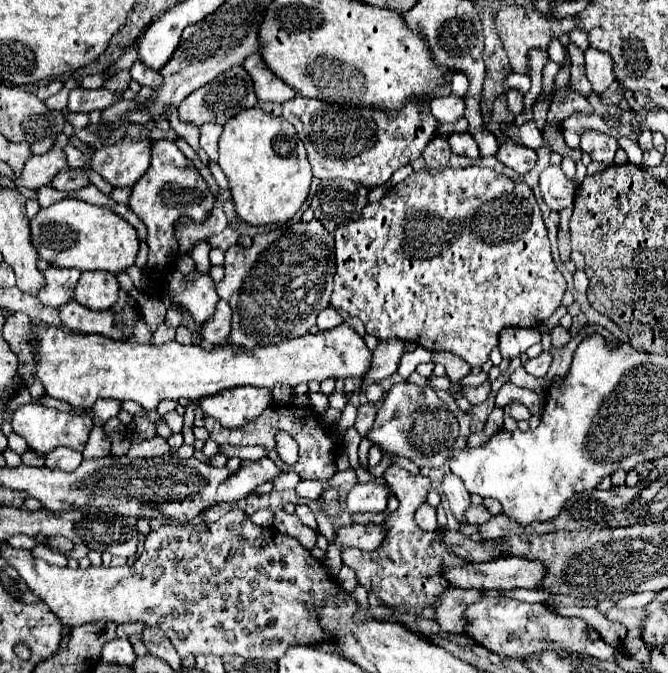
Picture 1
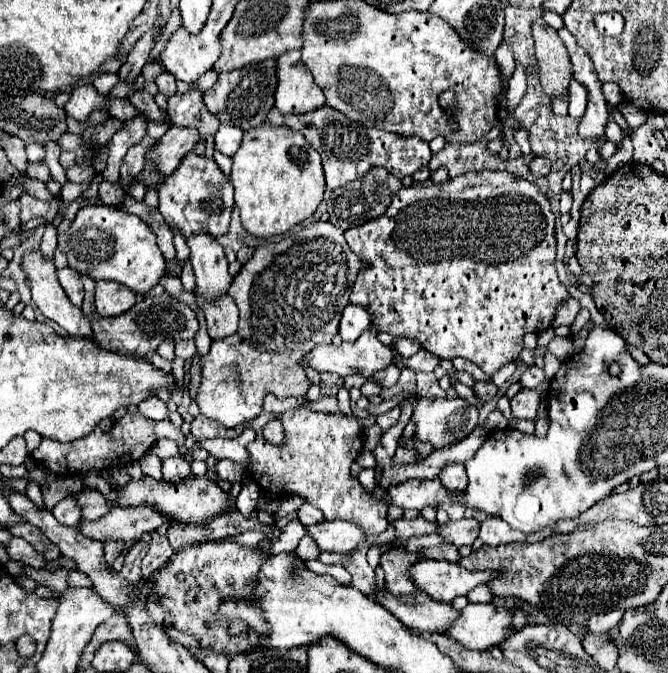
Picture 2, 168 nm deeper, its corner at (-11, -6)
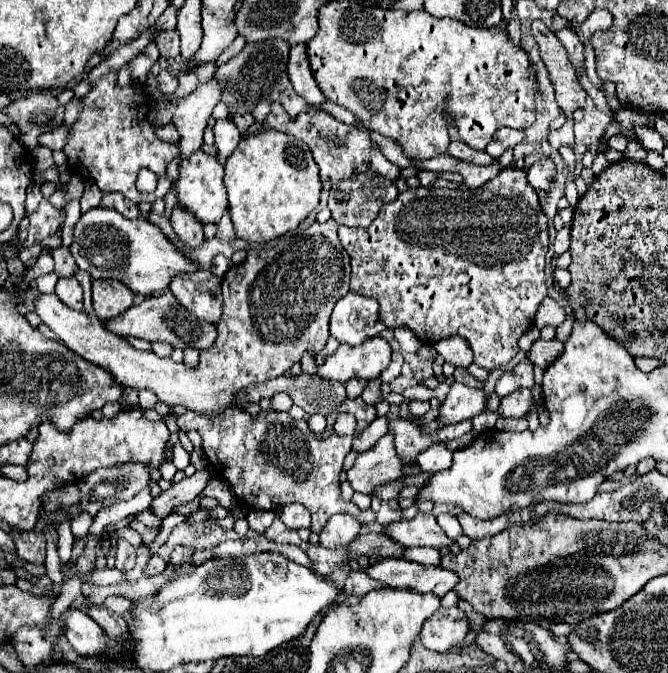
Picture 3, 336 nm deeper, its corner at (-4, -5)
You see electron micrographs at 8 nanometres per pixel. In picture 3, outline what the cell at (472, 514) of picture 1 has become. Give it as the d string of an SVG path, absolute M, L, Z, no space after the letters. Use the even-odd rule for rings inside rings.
M418 514L414 520L400 520L394 522L386 528L386 534L392 536L394 542L402 546L430 546L430 548L440 548L440 546L452 546L456 544L454 538L446 536L446 532L440 528L436 516L430 514Z

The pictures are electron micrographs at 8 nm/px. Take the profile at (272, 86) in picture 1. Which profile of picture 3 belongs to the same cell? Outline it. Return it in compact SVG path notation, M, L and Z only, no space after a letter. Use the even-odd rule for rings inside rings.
M298 44L290 48L290 58L288 58L288 78L292 82L292 88L298 96L302 96L310 104L320 104L326 100L326 96L320 92L310 64L306 56L306 46Z

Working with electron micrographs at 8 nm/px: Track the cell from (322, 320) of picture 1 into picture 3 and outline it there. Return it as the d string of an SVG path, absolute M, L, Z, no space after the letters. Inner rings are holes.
M348 292L336 302L330 318L330 336L350 346L378 336L384 328L386 326L378 318L378 302L354 292Z

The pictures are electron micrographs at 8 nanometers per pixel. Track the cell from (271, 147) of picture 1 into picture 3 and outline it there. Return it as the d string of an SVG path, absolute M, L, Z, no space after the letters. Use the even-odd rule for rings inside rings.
M266 128L242 138L226 160L224 184L236 236L258 244L294 230L318 206L322 190L310 148L290 134Z

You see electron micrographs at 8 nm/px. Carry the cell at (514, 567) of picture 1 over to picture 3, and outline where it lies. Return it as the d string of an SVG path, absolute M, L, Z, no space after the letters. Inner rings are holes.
M382 558L366 572L370 578L388 586L408 586L408 590L420 590L422 594L436 594L440 598L460 580L454 570L444 570L440 564L426 566L404 558Z

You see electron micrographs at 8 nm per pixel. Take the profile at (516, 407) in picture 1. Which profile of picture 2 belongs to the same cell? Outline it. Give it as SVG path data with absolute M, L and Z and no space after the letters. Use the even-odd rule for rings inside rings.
M535 387L535 389L521 389L513 399L511 399L511 409L513 415L519 419L535 419L537 415L537 407L541 401L543 387Z

